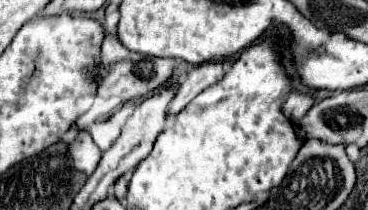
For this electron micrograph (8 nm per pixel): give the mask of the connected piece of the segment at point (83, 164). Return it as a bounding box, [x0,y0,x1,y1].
[68,127,102,175]

